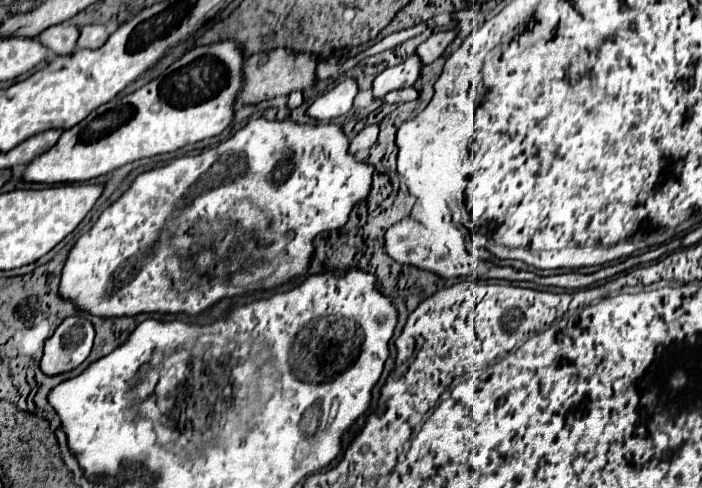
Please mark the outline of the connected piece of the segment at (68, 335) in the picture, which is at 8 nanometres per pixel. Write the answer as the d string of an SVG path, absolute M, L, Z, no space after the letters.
M75 314L65 318L55 334L45 342L43 358L39 362L41 372L47 376L59 376L75 370L91 354L93 336L95 330L85 316Z

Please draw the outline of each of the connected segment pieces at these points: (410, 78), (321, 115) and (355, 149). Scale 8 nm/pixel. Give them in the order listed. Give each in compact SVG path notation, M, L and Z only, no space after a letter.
M413 54L407 60L403 60L401 64L383 70L375 78L375 82L373 82L373 96L375 98L383 98L391 90L413 86L415 80L419 78L419 72L421 72L421 60L419 60L417 54Z
M345 78L333 90L321 94L313 106L309 106L307 114L317 120L335 120L351 110L357 90L355 78Z
M379 124L365 126L365 128L351 140L349 152L351 152L351 154L367 154L369 148L375 144L377 134L379 134Z

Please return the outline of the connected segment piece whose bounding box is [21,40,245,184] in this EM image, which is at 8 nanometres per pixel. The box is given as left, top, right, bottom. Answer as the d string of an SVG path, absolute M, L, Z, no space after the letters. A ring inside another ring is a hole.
M219 42L211 46L199 46L185 52L179 60L175 60L167 70L163 70L155 80L135 90L133 94L121 96L117 102L107 102L101 108L93 110L83 122L65 130L55 144L55 148L43 152L35 160L31 160L23 174L23 182L35 184L61 184L61 182L85 182L97 176L105 176L111 170L135 162L139 158L157 156L165 152L173 152L185 144L195 144L203 138L211 138L221 134L233 120L233 104L239 94L241 74L243 74L243 54L235 42Z

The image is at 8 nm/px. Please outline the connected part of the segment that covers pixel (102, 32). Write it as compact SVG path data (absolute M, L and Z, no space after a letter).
M83 26L79 36L79 48L101 48L103 42L107 42L109 32L105 26Z

